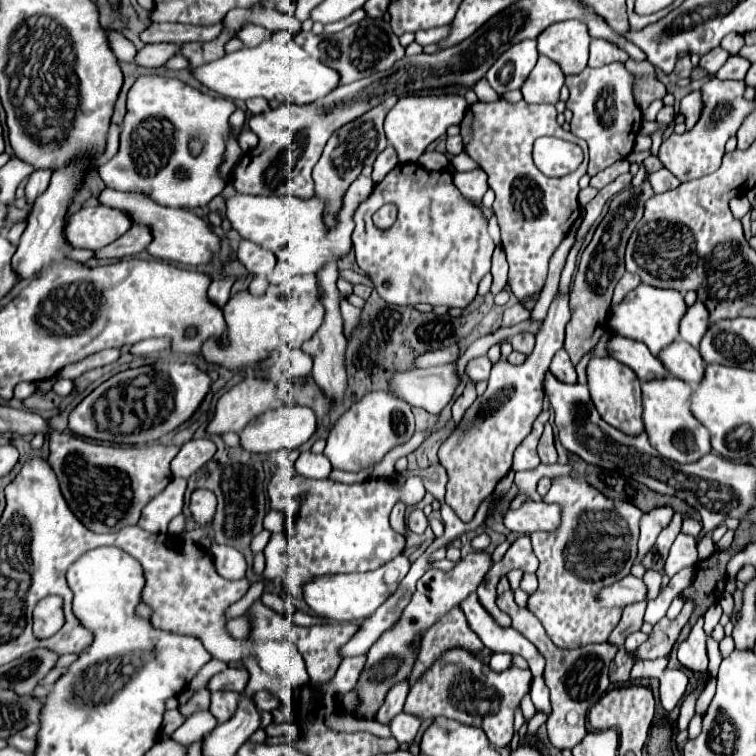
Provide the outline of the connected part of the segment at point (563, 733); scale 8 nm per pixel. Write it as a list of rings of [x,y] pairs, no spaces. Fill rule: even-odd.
[[[505,591],[503,595],[499,595],[497,597],[497,605],[501,607],[501,611],[511,615],[511,619],[513,619],[511,625],[517,631],[521,631],[541,651],[541,655],[545,657],[547,665],[545,665],[543,677],[545,677],[545,683],[551,689],[551,703],[553,703],[553,713],[547,719],[549,741],[559,751],[573,749],[587,735],[585,723],[587,723],[589,709],[601,699],[601,695],[607,693],[607,689],[611,685],[611,681],[609,681],[609,665],[611,665],[611,659],[615,655],[613,645],[597,643],[597,645],[585,645],[585,647],[579,647],[579,649],[553,647],[553,643],[547,637],[541,621],[527,607],[519,607],[515,603],[513,591]]]

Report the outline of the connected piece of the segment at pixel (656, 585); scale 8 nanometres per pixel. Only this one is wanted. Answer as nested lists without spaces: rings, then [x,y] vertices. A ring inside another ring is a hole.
[[[647,571],[643,579],[649,587],[649,599],[655,599],[659,595],[659,589],[661,589],[661,579],[663,579],[661,571]]]

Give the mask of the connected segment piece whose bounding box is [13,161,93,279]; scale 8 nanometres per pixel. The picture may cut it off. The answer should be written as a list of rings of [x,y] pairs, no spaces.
[[[75,161],[71,165],[67,165],[65,169],[59,169],[53,173],[51,177],[51,183],[47,187],[47,191],[37,199],[31,215],[29,215],[29,223],[27,223],[27,229],[17,245],[17,251],[13,255],[13,267],[15,271],[19,271],[21,279],[29,279],[31,275],[35,275],[39,269],[47,267],[49,263],[57,261],[57,259],[63,259],[63,257],[73,257],[81,263],[87,263],[91,261],[93,257],[93,251],[85,251],[85,249],[75,249],[75,247],[69,247],[65,237],[63,237],[63,227],[65,227],[65,215],[67,215],[67,209],[69,209],[69,203],[71,199],[75,197],[81,181],[83,181],[83,175],[87,171],[87,163],[85,161]]]

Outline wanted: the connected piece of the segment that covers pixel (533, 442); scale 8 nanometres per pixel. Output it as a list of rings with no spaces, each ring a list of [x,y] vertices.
[[[537,417],[537,421],[533,423],[531,433],[523,439],[521,447],[515,449],[515,459],[513,459],[513,471],[529,471],[535,469],[541,461],[537,455],[537,441],[543,433],[543,425],[549,421],[549,417]]]

